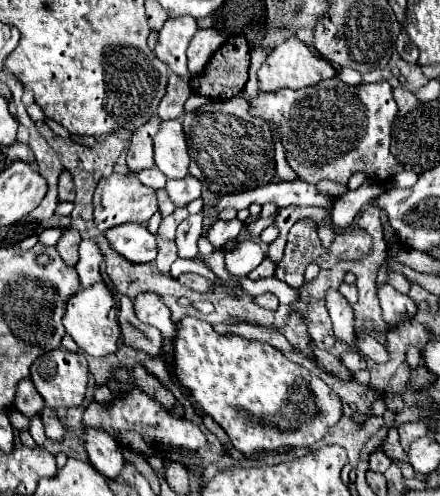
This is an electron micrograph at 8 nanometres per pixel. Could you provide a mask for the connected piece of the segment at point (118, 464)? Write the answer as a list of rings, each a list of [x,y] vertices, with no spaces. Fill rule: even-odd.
[[[96,429],[84,431],[84,445],[94,469],[108,479],[116,479],[126,463],[122,447],[108,433]]]

